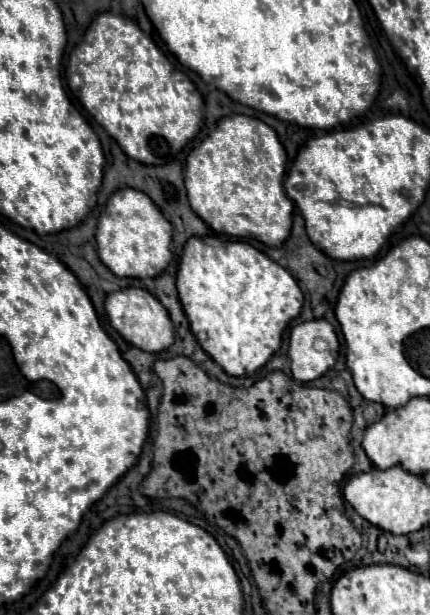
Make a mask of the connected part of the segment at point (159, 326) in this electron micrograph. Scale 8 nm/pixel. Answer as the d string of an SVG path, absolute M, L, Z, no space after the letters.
M124 288L110 292L106 296L106 314L110 318L112 328L130 344L138 346L144 352L162 352L174 342L174 326L166 312L166 308L142 288Z

